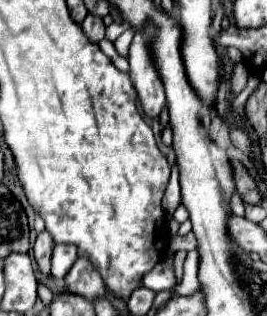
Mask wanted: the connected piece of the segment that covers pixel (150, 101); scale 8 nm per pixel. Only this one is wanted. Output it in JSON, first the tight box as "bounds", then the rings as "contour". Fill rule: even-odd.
{"bounds":[129,28,165,118],"contour":[[[145,28],[145,32],[139,32],[131,46],[129,46],[129,78],[133,88],[139,94],[143,112],[149,118],[159,118],[165,108],[165,92],[159,76],[155,74],[155,66],[151,64],[151,54],[145,48],[147,36],[153,32],[153,28]]]}

